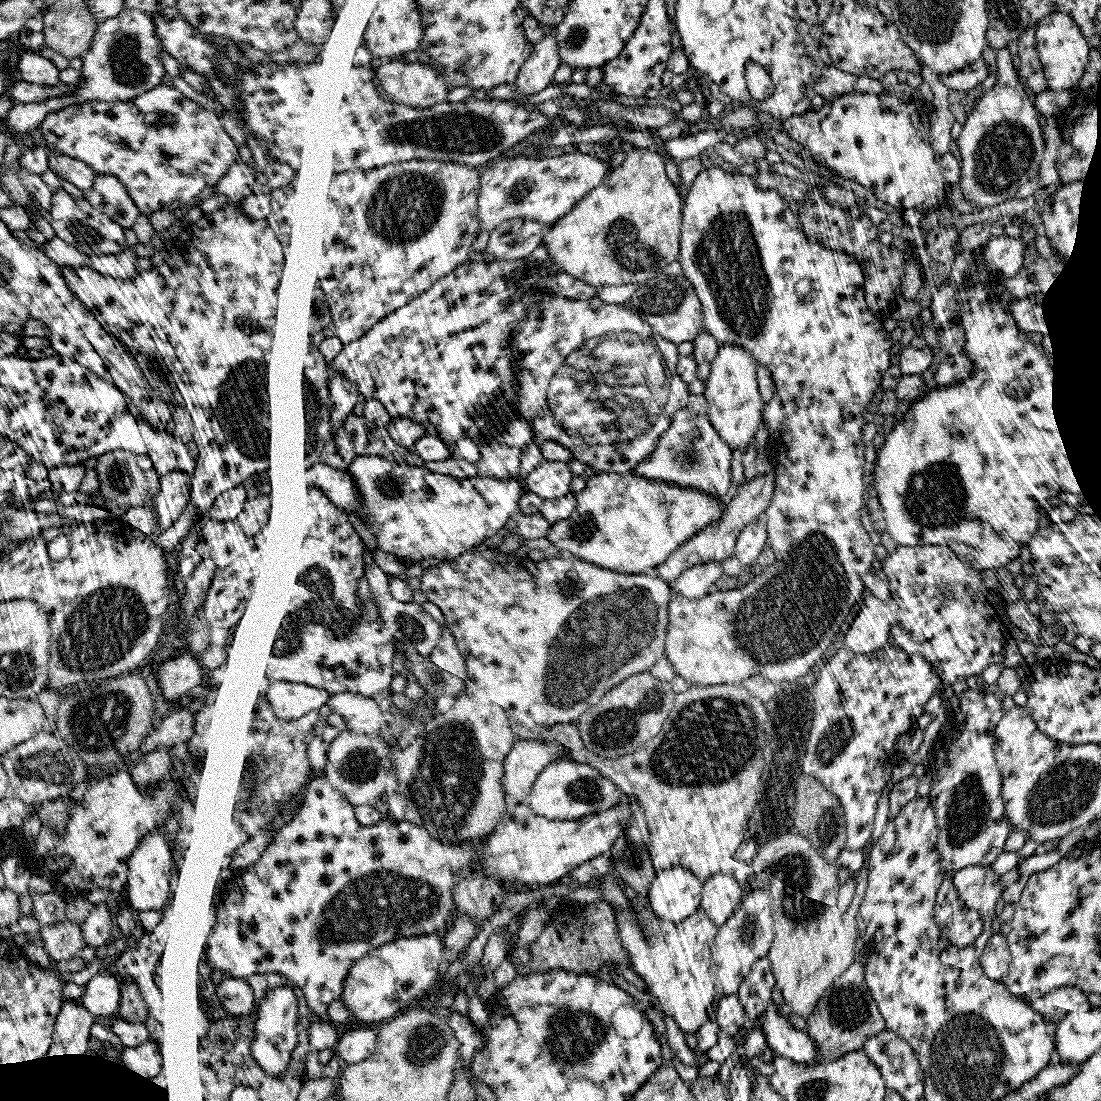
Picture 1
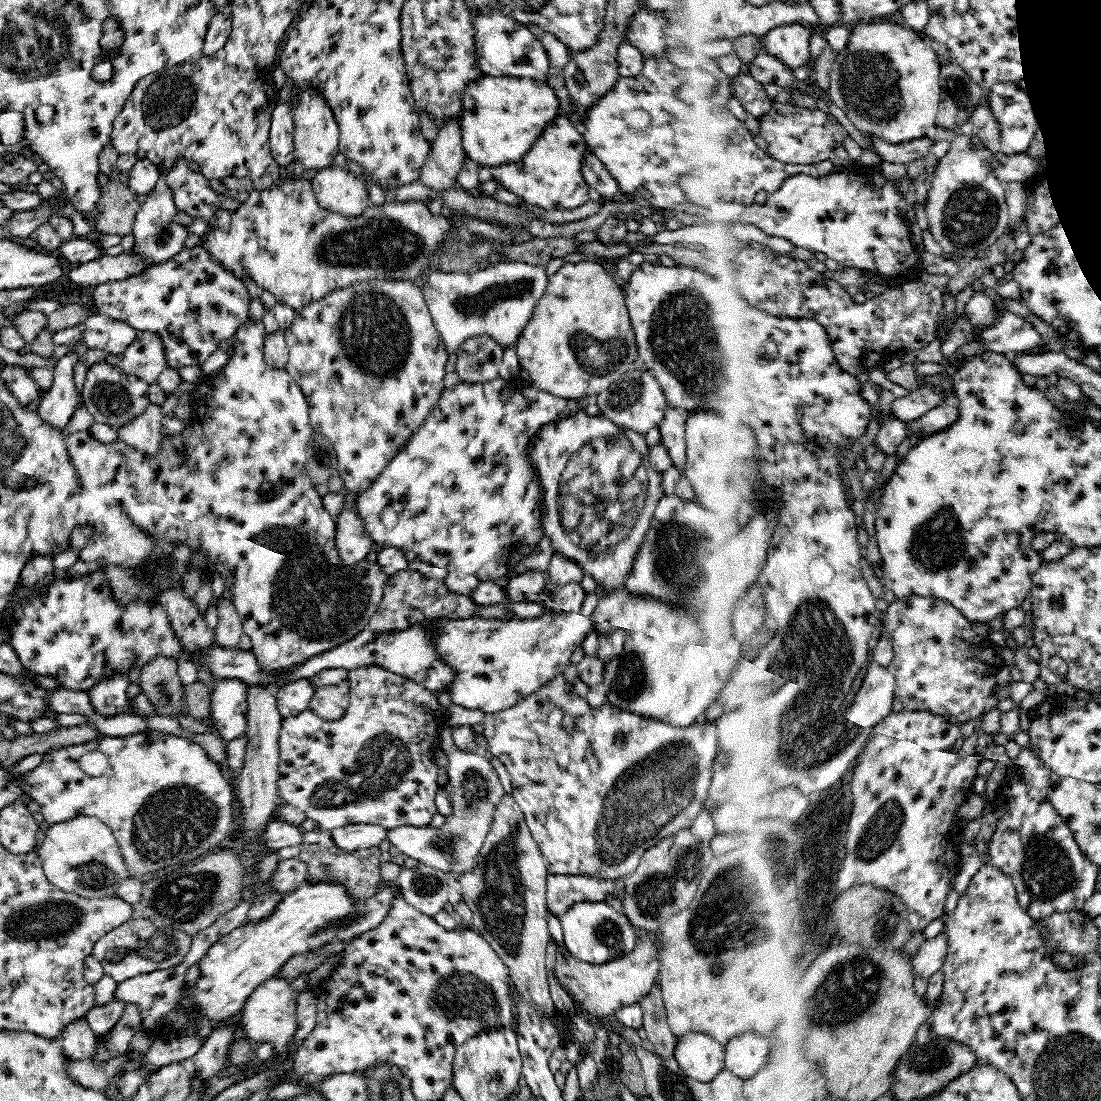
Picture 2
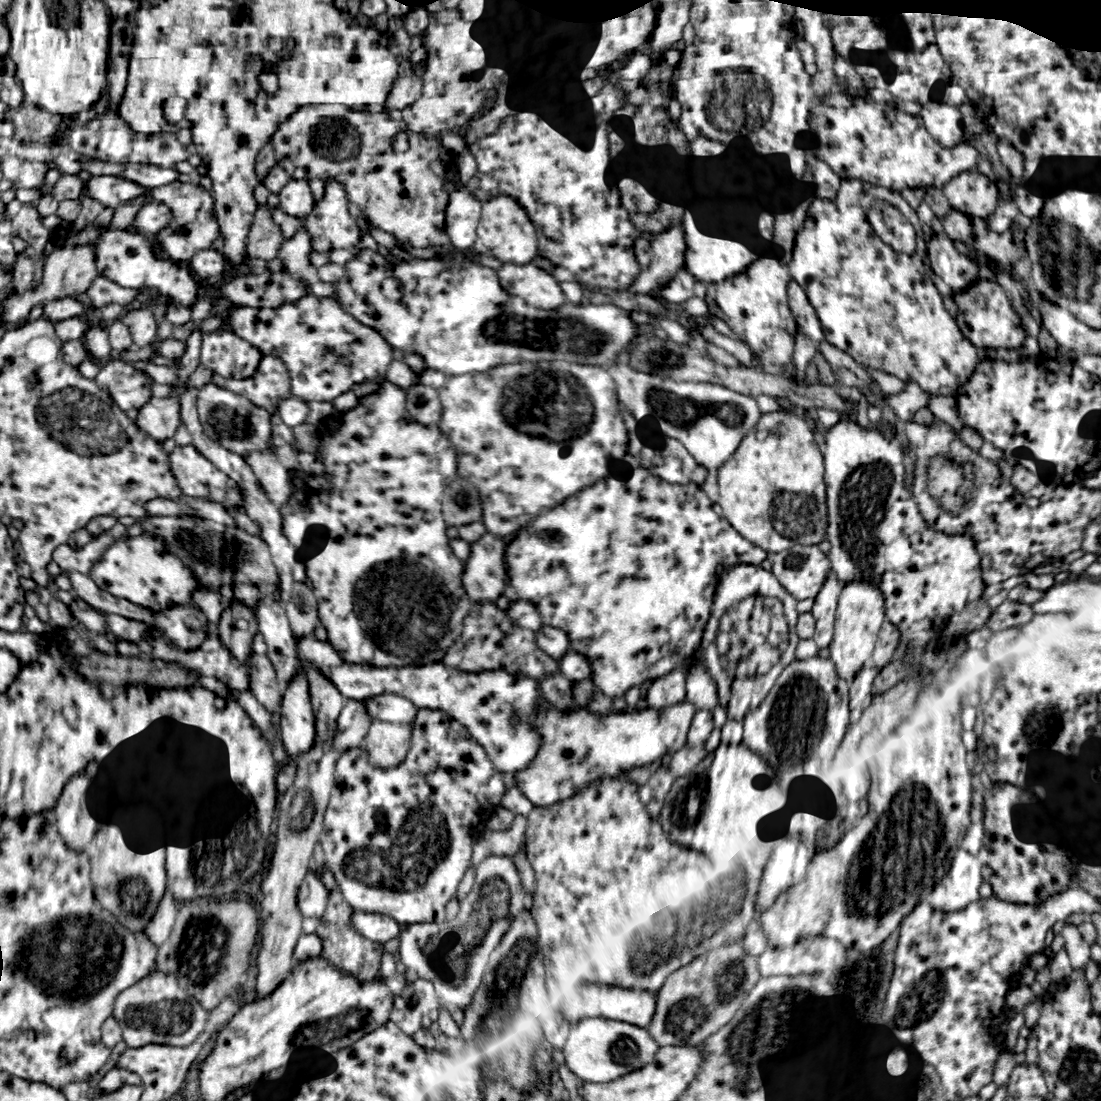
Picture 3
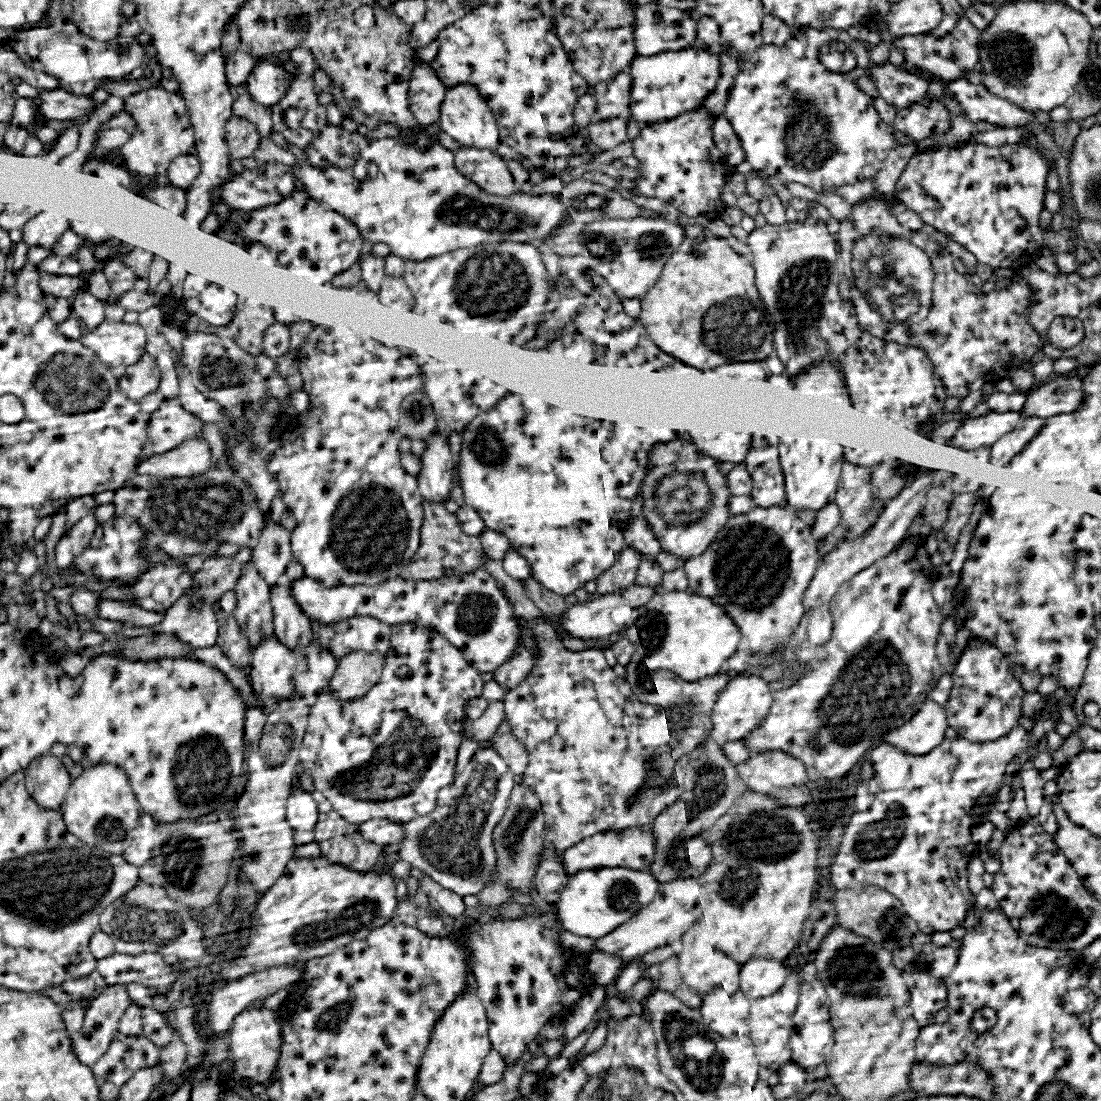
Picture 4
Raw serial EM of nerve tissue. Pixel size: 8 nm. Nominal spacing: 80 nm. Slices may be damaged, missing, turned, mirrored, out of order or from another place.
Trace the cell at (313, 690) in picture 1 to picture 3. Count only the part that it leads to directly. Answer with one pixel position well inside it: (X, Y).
(379, 928)

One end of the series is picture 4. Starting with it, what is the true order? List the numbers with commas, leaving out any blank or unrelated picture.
4, 3, 2, 1

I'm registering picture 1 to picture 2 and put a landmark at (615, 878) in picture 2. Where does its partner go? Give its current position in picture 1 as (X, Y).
(572, 716)

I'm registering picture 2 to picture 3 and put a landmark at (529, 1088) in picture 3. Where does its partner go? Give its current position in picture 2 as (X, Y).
(537, 976)

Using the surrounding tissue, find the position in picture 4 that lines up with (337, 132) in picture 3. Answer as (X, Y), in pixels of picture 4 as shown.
(300, 13)

